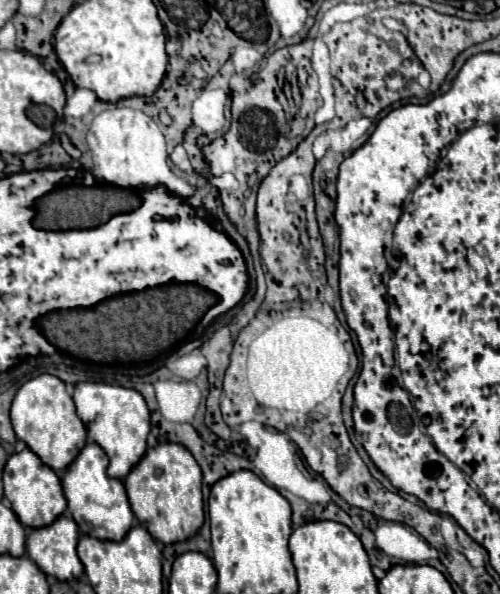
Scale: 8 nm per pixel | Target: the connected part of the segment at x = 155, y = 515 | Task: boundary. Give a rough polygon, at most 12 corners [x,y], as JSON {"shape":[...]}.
{"shape":[[180,444],[148,448],[124,478],[152,538],[204,524],[202,470]]}

